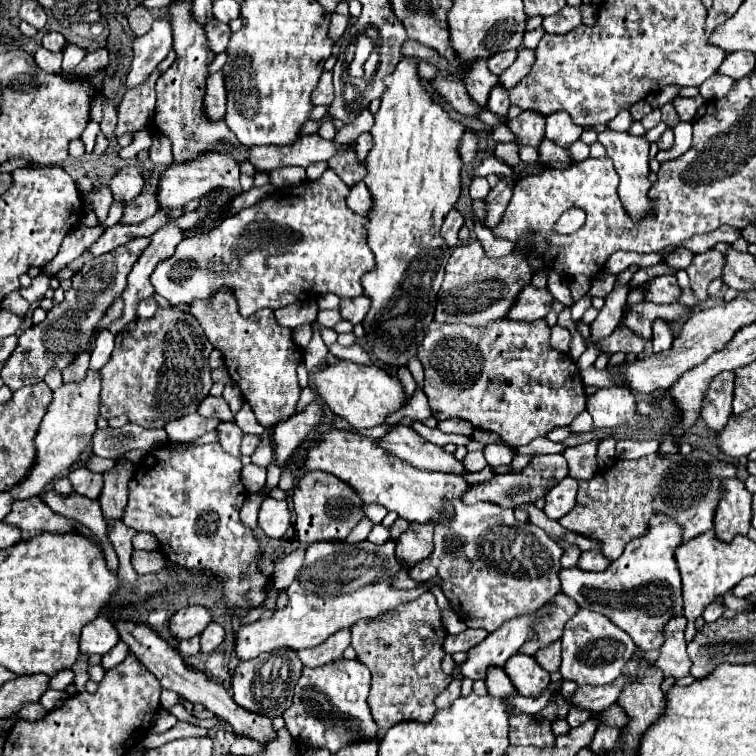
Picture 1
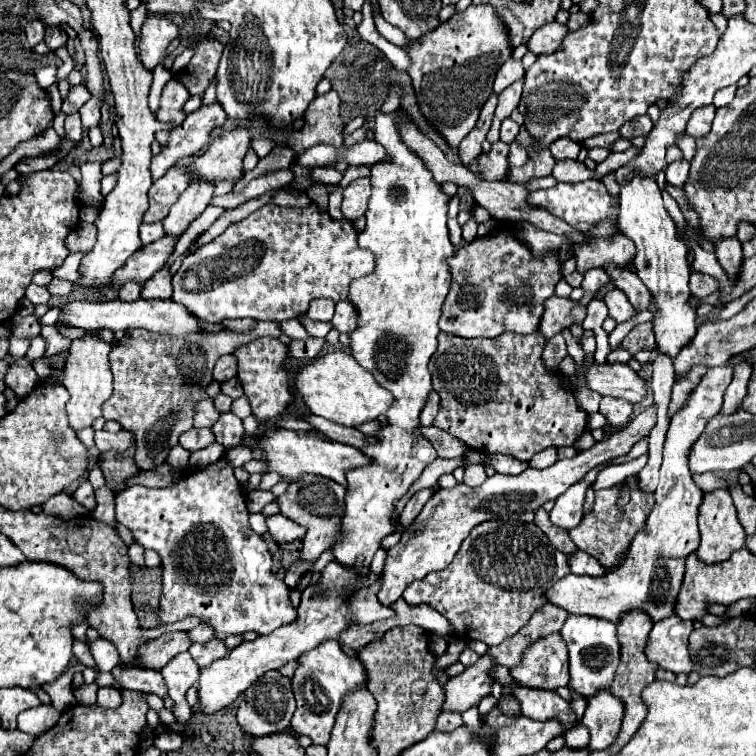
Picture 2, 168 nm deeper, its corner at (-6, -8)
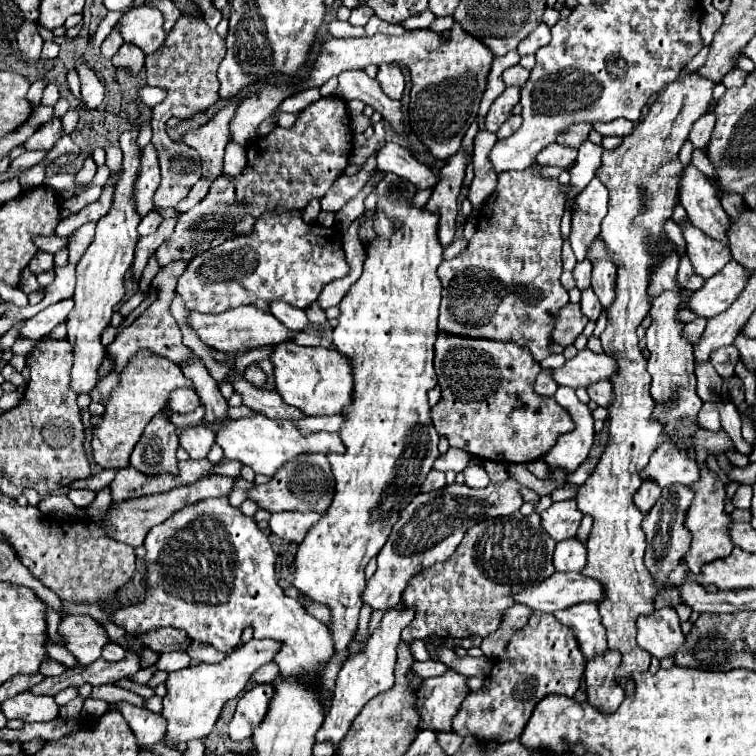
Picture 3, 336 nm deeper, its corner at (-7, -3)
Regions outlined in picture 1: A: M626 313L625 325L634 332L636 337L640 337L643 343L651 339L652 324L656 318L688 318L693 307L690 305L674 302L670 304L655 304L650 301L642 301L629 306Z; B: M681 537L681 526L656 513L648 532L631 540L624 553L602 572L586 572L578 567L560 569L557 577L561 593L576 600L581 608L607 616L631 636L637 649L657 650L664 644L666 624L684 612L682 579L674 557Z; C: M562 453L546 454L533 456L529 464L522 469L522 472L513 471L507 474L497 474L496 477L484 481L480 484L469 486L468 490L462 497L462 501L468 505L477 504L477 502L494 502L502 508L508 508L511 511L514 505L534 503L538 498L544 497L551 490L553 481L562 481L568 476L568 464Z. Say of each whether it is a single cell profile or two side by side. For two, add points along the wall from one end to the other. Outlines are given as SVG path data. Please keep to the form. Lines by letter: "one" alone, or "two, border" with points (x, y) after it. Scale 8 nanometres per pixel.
A: one
B: one
C: one

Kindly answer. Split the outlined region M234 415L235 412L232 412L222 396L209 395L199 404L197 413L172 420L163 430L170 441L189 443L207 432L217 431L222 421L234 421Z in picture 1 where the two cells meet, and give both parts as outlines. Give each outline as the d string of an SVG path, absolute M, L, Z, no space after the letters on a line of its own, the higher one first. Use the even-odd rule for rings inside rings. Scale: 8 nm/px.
M206 396L205 400L199 404L197 413L207 417L218 417L223 422L234 421L235 412L232 412L230 406L222 396Z
M193 413L168 422L163 430L166 431L170 441L189 443L204 436L207 432L217 431L222 421L218 417L207 417Z

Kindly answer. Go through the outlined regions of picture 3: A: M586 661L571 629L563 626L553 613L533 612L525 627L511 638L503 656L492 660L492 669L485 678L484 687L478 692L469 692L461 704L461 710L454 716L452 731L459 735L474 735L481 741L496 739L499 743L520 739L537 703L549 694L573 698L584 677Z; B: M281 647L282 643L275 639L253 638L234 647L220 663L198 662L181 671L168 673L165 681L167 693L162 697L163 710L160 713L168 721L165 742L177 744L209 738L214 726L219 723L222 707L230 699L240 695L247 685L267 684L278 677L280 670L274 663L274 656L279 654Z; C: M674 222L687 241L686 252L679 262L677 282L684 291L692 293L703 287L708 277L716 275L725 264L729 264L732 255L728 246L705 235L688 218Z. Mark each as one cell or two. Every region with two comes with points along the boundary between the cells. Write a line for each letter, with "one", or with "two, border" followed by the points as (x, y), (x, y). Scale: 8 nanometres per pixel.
A: one
B: two, border (273, 662), (267, 662), (262, 665), (252, 675), (251, 681), (253, 683)
C: two, border (686, 251), (693, 269), (706, 279)

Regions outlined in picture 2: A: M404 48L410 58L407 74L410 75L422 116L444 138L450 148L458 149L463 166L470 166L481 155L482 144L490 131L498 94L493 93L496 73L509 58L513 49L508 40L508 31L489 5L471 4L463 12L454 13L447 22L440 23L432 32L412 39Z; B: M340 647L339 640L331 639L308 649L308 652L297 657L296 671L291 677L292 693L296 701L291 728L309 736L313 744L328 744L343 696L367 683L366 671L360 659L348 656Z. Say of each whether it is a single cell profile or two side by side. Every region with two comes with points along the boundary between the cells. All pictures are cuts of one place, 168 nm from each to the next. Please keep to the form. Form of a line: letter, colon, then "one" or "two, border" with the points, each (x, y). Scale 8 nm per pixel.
A: two, border (492, 92), (479, 110), (473, 127), (457, 146)
B: one

